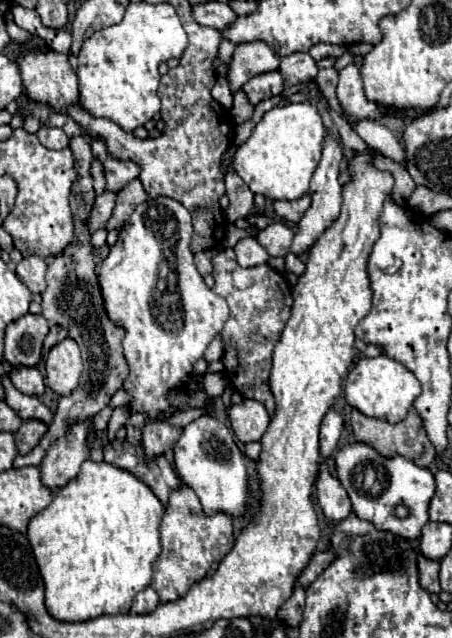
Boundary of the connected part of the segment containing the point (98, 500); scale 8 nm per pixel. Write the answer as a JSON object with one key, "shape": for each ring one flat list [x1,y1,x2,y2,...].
{"shape":[[87,460,77,480,59,488,53,502,29,520,27,536,45,582,47,612,61,622,93,620,103,614,127,614,135,594,149,586,153,564,161,554,159,524,163,512,163,504,151,488,133,474,107,462,97,464]]}

